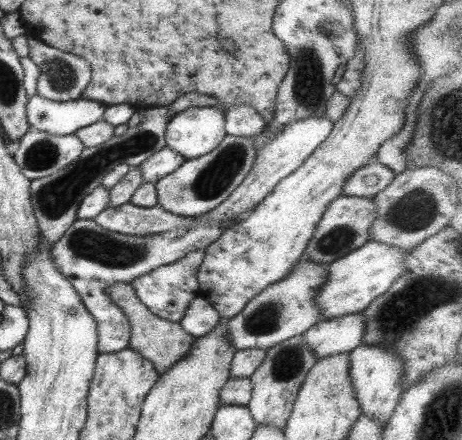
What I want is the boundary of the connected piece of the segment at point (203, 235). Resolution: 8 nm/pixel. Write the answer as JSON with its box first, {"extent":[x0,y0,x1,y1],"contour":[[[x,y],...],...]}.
{"extent":[50,211,248,354],"contour":[[[248,211],[224,221],[194,222],[194,225],[172,228],[164,233],[145,236],[125,236],[109,232],[96,225],[93,220],[74,220],[59,241],[50,245],[50,257],[56,271],[72,285],[82,300],[84,309],[97,325],[96,349],[99,354],[116,353],[127,347],[129,342],[128,320],[120,309],[111,303],[105,290],[117,283],[130,281],[150,273],[161,265],[179,261],[192,251],[205,250],[234,221],[240,221]]]}

